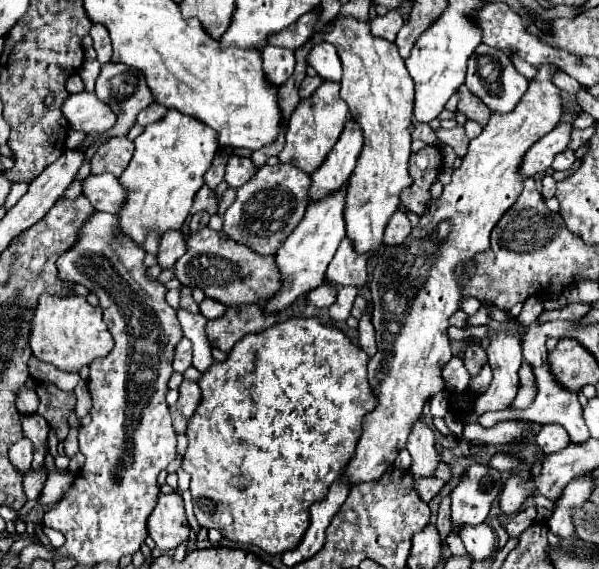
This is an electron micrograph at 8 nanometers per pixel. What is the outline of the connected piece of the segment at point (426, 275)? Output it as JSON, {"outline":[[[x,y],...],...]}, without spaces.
{"outline":[[[554,65],[538,67],[538,75],[530,81],[528,91],[518,101],[516,109],[506,115],[494,113],[484,127],[484,131],[470,141],[468,153],[462,159],[462,165],[454,169],[452,181],[444,185],[444,191],[438,199],[428,201],[426,213],[420,217],[420,223],[430,223],[430,227],[414,227],[410,237],[402,245],[388,247],[384,245],[376,255],[368,261],[368,289],[372,295],[372,325],[376,331],[378,353],[368,363],[368,381],[378,397],[378,407],[366,415],[364,433],[358,441],[356,453],[344,469],[342,479],[352,487],[364,481],[378,481],[394,463],[396,455],[406,449],[406,441],[414,421],[420,417],[422,407],[428,397],[444,391],[442,367],[452,359],[450,341],[446,335],[448,317],[458,311],[458,303],[462,297],[458,281],[454,279],[454,267],[458,263],[468,263],[470,273],[474,271],[472,257],[490,247],[490,231],[498,223],[504,211],[514,205],[522,191],[524,177],[518,173],[524,153],[546,133],[550,133],[562,115],[562,101],[558,95],[558,87],[552,83]]]}

